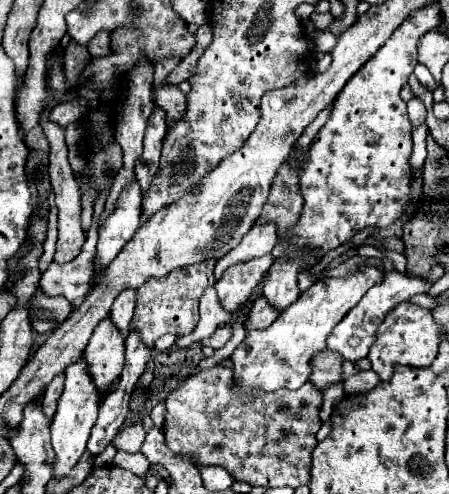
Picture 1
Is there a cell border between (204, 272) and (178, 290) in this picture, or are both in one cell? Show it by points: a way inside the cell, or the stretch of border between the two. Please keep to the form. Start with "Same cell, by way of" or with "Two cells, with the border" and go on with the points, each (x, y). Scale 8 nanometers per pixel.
Same cell, by way of (189, 281)

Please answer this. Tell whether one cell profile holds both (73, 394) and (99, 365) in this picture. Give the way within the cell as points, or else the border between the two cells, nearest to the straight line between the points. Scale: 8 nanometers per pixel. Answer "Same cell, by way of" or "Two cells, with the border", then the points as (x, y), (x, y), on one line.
Two cells, with the border (83, 353), (89, 366), (88, 372), (94, 379), (98, 390), (102, 393)

